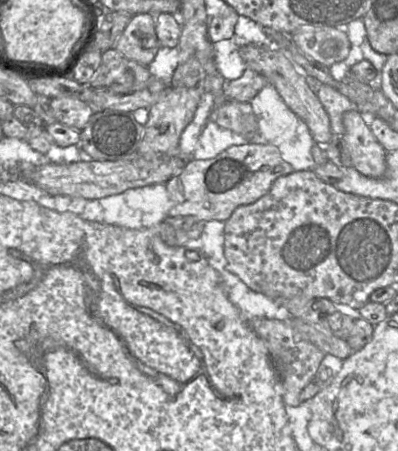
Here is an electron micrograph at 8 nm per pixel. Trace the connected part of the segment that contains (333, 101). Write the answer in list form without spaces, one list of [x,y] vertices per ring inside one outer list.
[[[323,83],[317,87],[316,96],[329,116],[333,135],[341,137],[344,133],[344,113],[357,110],[357,106],[339,91]]]

